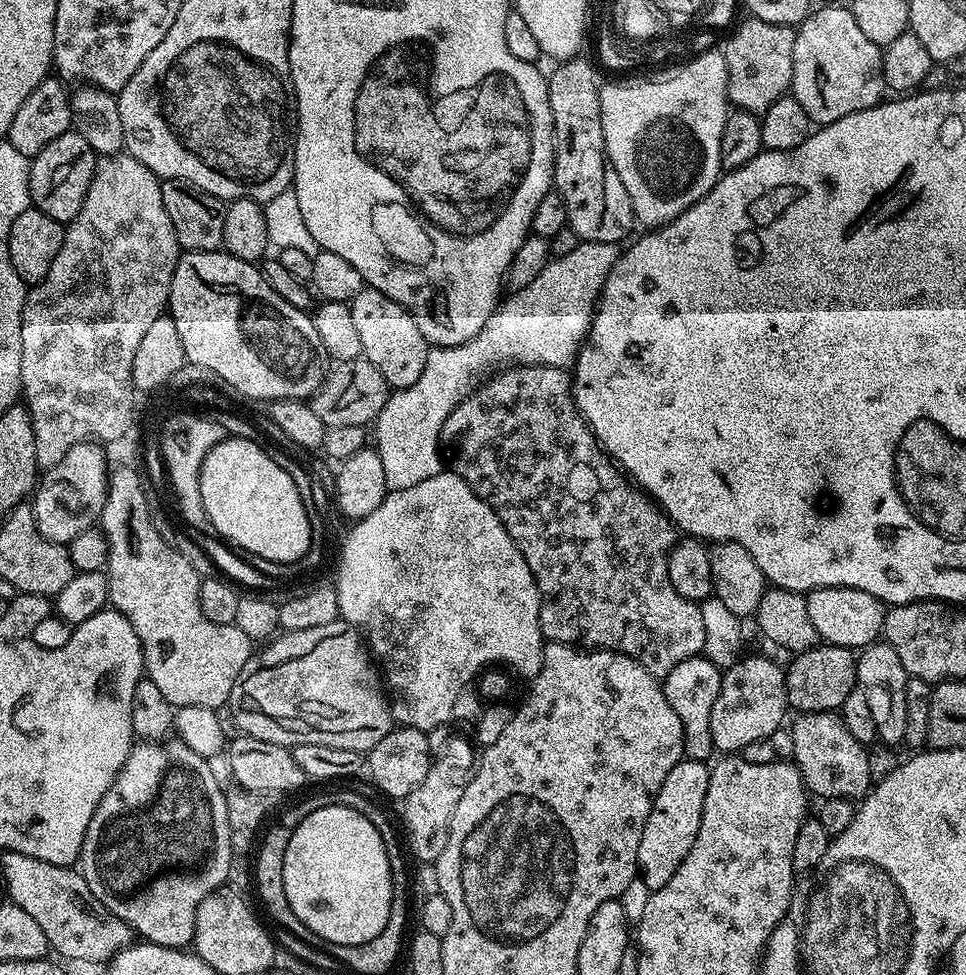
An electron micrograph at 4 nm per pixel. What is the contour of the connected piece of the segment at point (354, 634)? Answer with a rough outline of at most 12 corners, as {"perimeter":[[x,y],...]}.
{"perimeter":[[338,619],[253,651],[228,695],[243,735],[366,754],[392,709]]}

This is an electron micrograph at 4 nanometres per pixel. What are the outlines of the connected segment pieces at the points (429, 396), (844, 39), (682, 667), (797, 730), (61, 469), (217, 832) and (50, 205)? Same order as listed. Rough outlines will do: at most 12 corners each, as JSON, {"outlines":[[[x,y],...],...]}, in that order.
{"outlines":[[[580,242],[470,342],[429,347],[374,421],[388,492],[442,470],[493,370],[575,365],[615,244]],[[851,7],[796,28],[790,95],[813,125],[885,99]],[[701,654],[663,677],[684,755],[713,759],[721,669]],[[836,712],[790,724],[813,797],[853,802],[874,784],[869,749]],[[99,443],[47,469],[32,500],[39,533],[67,545],[108,493]],[[137,743],[82,842],[94,898],[187,949],[234,857],[225,789]],[[70,130],[30,160],[31,207],[67,225],[98,163]]]}

